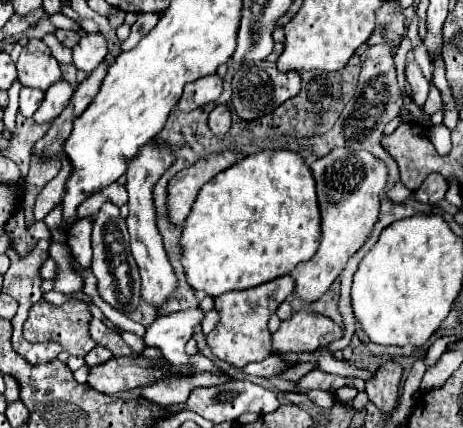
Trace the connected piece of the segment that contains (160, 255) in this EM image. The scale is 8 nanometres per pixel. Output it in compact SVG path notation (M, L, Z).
M148 143L142 147L142 151L136 155L136 159L128 159L126 165L126 191L128 191L128 233L130 233L130 247L132 255L140 267L140 277L142 277L142 299L150 303L156 309L162 309L168 303L168 297L176 291L178 279L176 273L168 261L166 249L162 235L156 227L156 211L154 211L154 201L152 201L152 187L154 183L162 177L162 173L172 165L174 155L166 147L156 147L154 143Z

